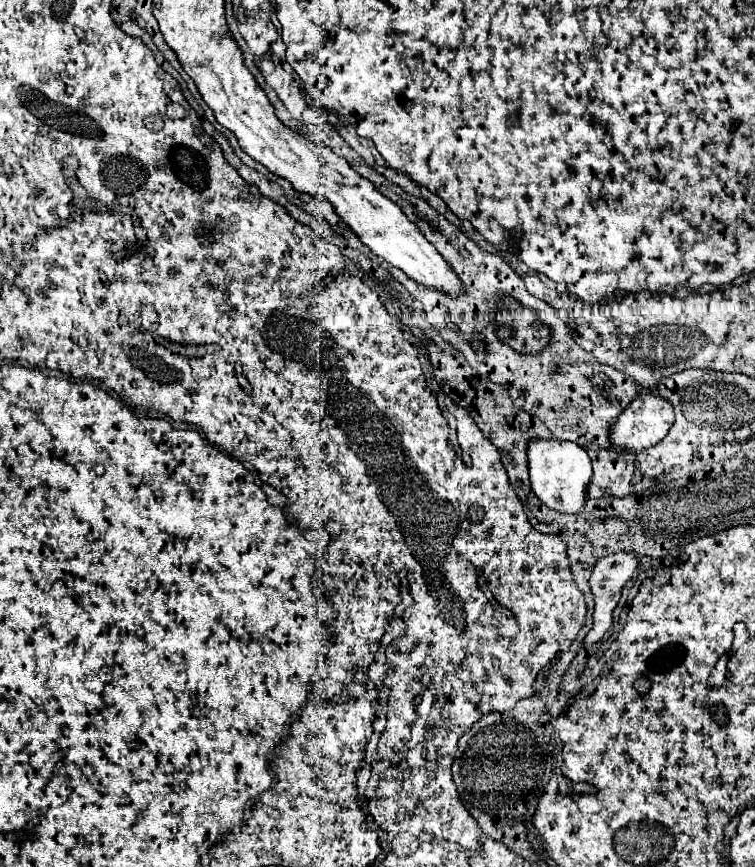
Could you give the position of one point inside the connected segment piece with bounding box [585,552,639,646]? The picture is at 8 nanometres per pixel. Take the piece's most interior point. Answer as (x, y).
(609, 576)

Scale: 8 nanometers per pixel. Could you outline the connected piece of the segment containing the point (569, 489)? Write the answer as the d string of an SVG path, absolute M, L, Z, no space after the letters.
M533 438L527 444L527 462L531 488L543 504L547 504L553 510L569 514L577 514L583 510L585 492L591 480L591 458L579 444L559 438Z

